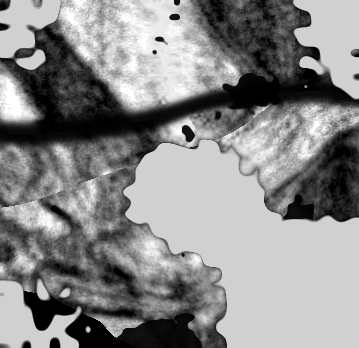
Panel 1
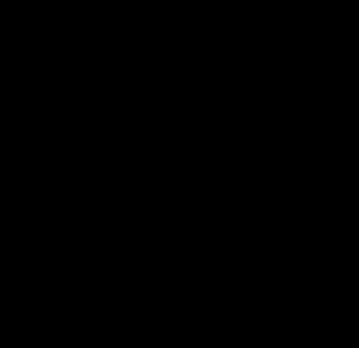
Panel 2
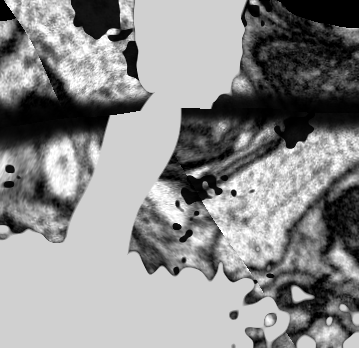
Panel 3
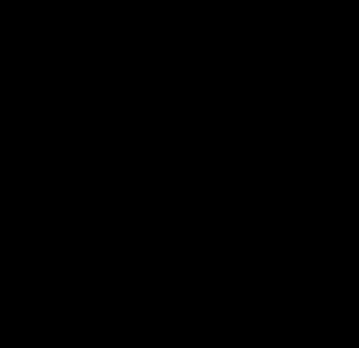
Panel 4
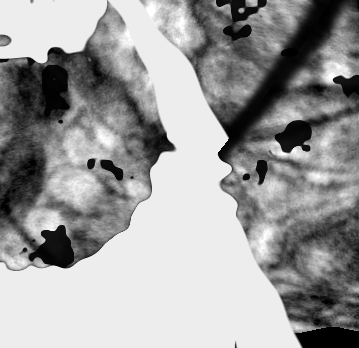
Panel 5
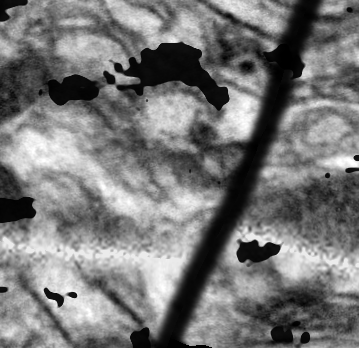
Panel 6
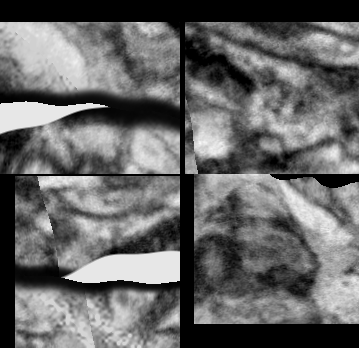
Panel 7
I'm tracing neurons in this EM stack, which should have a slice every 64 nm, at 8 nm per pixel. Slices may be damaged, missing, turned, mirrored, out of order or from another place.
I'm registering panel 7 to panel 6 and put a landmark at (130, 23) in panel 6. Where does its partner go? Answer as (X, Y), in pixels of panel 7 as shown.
(308, 222)

